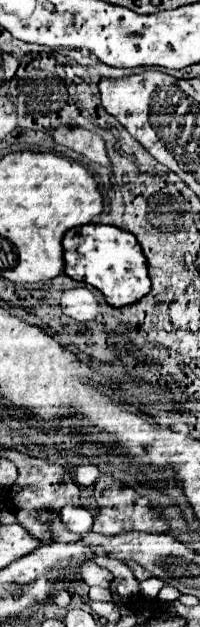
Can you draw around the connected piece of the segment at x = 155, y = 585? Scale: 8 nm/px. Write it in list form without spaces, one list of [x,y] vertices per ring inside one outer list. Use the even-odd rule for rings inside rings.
[[[150,577],[150,579],[146,579],[146,581],[140,583],[140,595],[146,597],[146,599],[154,599],[154,597],[160,593],[160,589],[162,589],[164,585],[166,585],[166,583],[164,583],[162,579]]]

